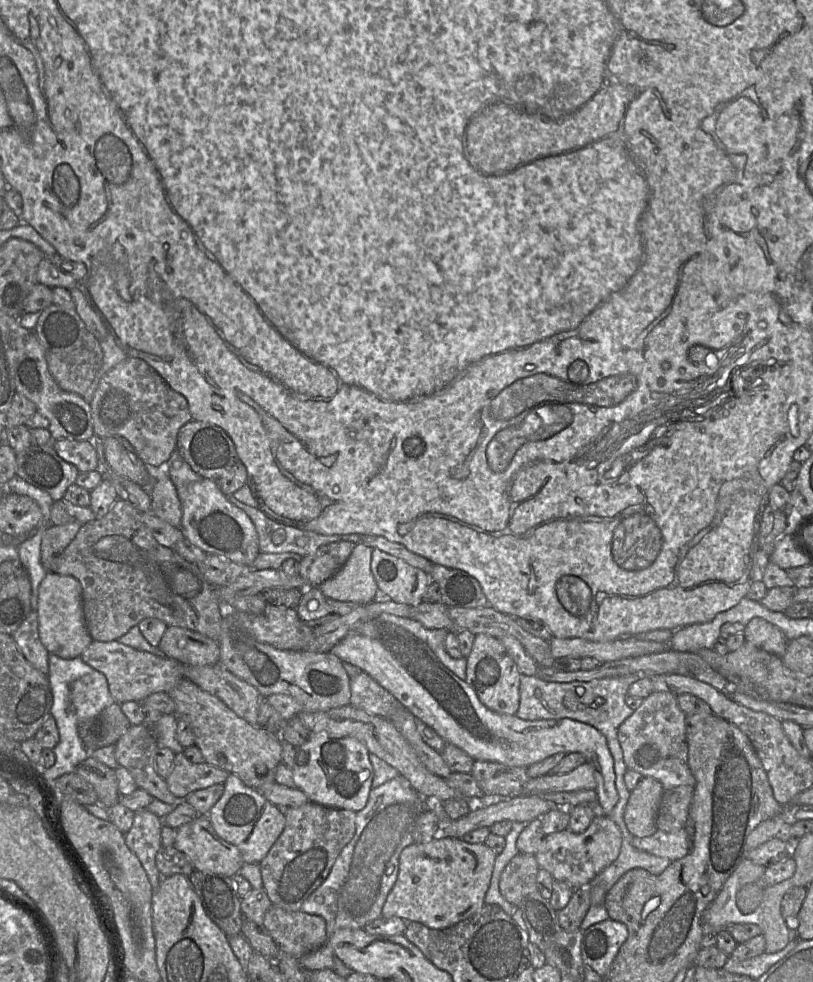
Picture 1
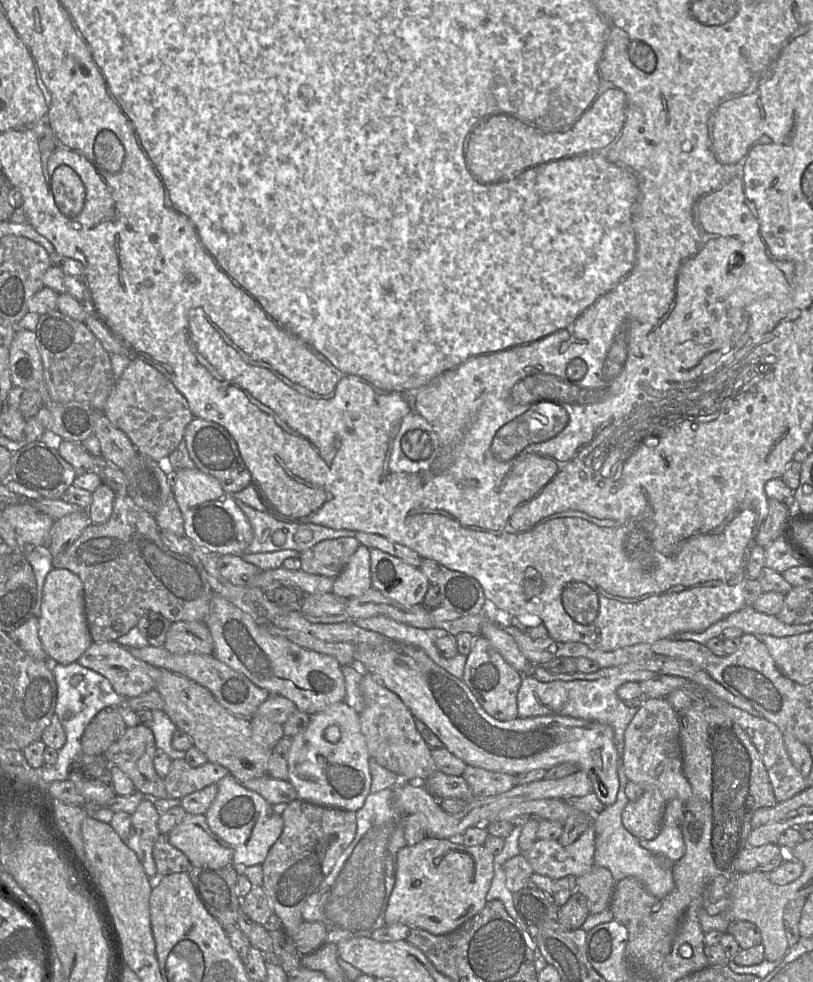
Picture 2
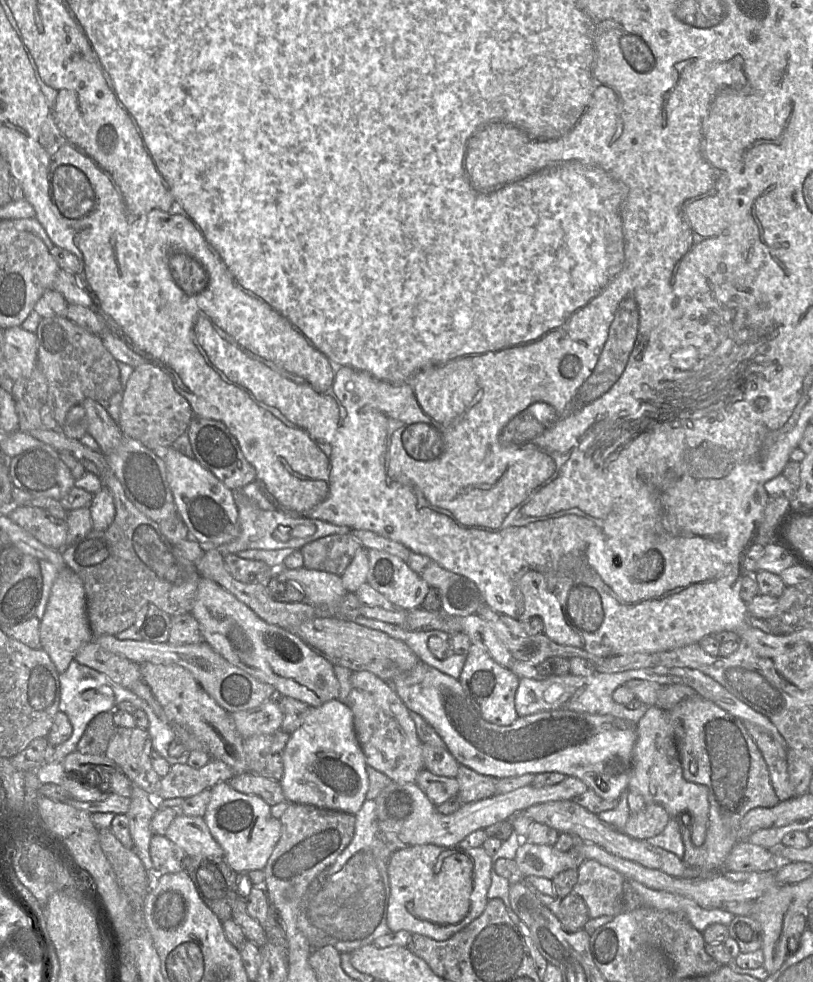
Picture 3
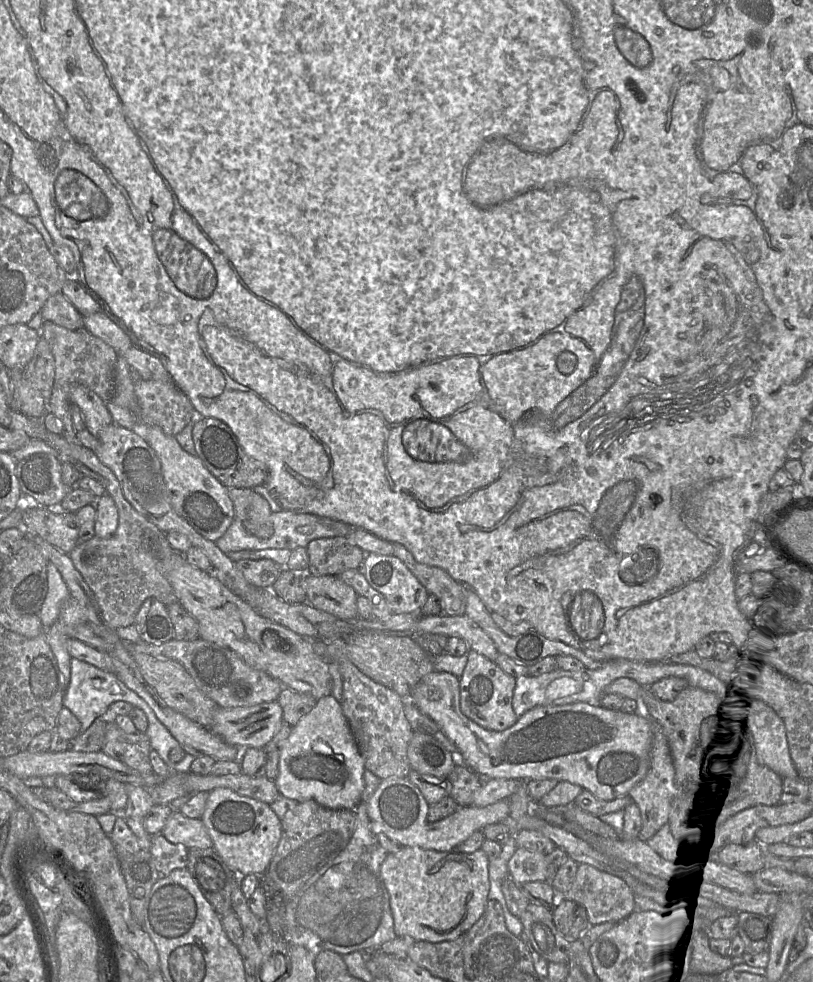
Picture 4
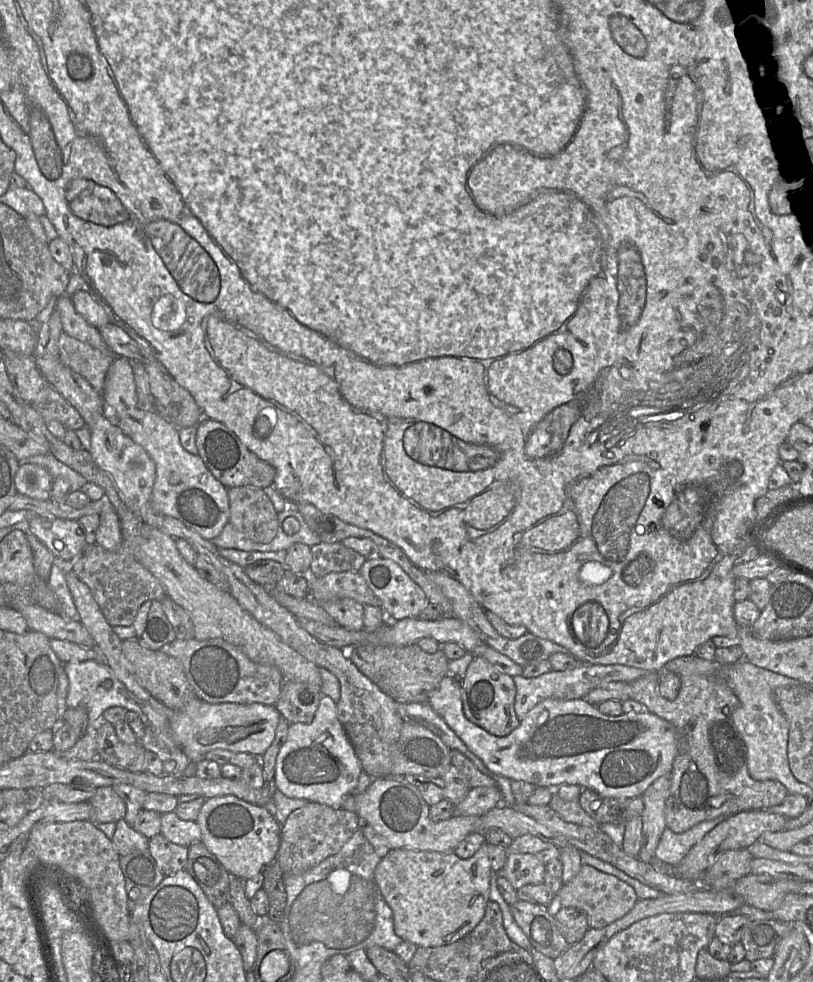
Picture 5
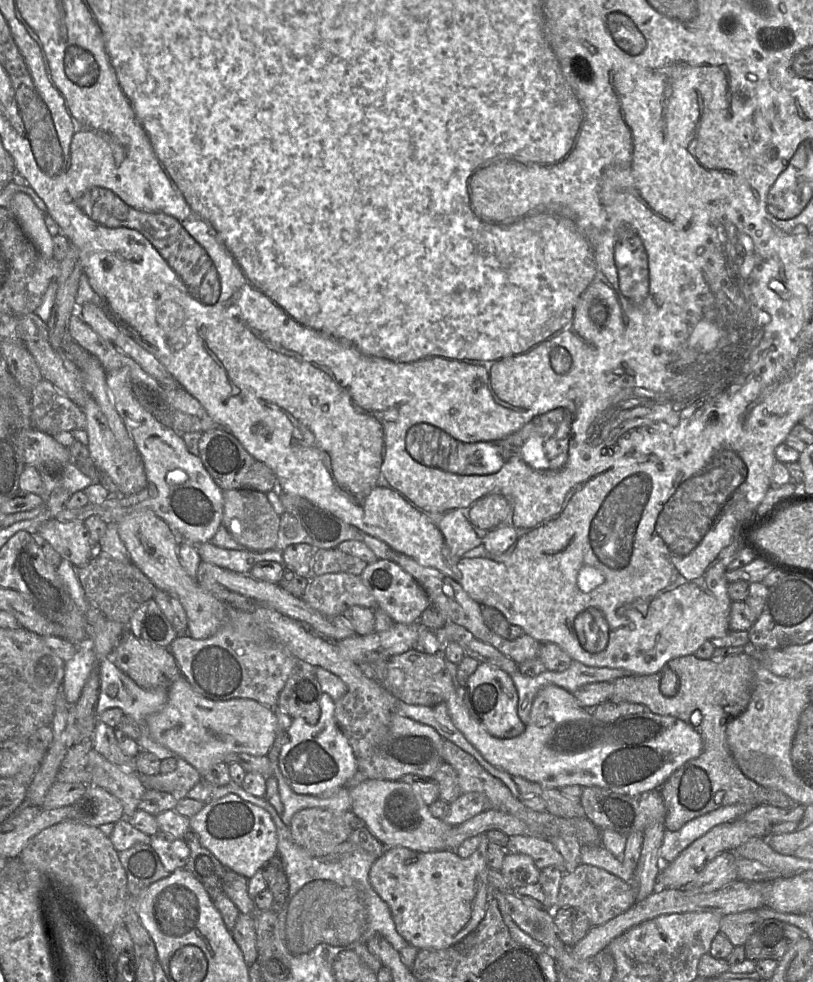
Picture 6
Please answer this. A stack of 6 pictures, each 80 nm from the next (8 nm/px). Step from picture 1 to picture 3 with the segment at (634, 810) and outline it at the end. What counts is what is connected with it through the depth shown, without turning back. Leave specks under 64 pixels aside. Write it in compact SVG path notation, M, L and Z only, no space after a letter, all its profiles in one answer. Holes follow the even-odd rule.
M646 804L639 812L629 816L624 828L624 833L636 840L647 840L660 834L670 820L666 810L658 804Z

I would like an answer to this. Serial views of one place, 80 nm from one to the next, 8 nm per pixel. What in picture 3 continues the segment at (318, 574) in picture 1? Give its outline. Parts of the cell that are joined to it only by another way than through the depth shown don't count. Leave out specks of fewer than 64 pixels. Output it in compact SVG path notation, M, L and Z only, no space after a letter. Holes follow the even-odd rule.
M348 533L319 538L303 546L300 551L304 568L341 576L361 548L360 542Z

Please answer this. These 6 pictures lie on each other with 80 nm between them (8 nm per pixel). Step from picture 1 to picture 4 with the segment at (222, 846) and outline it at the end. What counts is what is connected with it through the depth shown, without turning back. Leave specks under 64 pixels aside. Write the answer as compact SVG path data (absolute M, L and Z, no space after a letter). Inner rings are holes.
M173 810L169 815L161 834L169 842L187 849L213 847L203 821L200 818L188 818L179 810Z

